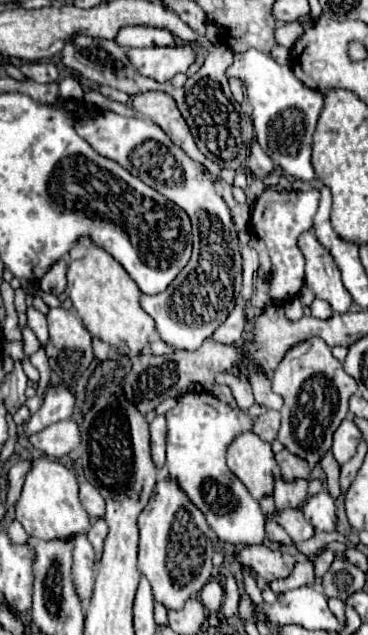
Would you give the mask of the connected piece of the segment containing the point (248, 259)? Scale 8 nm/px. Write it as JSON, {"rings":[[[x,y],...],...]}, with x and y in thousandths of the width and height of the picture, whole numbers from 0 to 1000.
{"rings":[[[666,386],[655,395],[658,402],[658,447],[660,454],[652,460],[652,468],[660,469],[666,474],[679,472],[685,461],[688,461],[688,439],[696,427],[704,422],[704,408],[698,397]]]}

